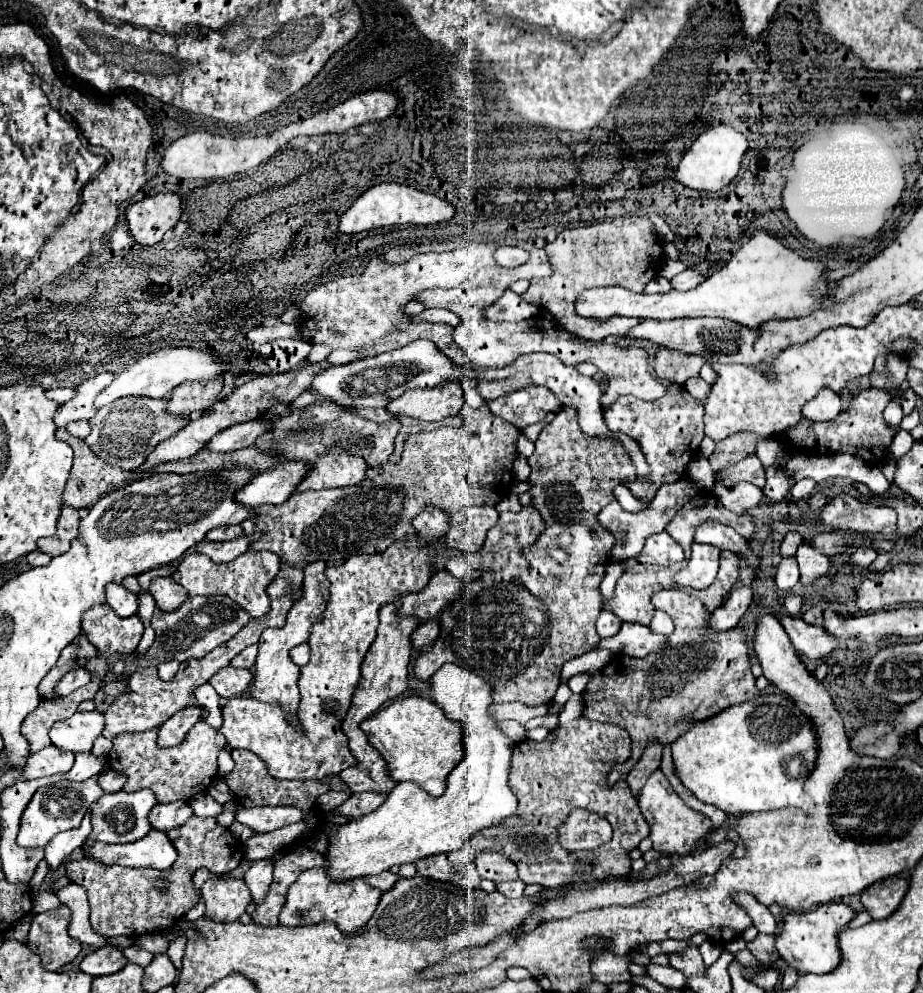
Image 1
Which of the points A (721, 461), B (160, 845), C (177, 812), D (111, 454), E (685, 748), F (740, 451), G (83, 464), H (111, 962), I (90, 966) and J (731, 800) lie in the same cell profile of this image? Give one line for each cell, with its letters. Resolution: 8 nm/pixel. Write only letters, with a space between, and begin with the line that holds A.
A F
B
C
D
E J
G
H I

